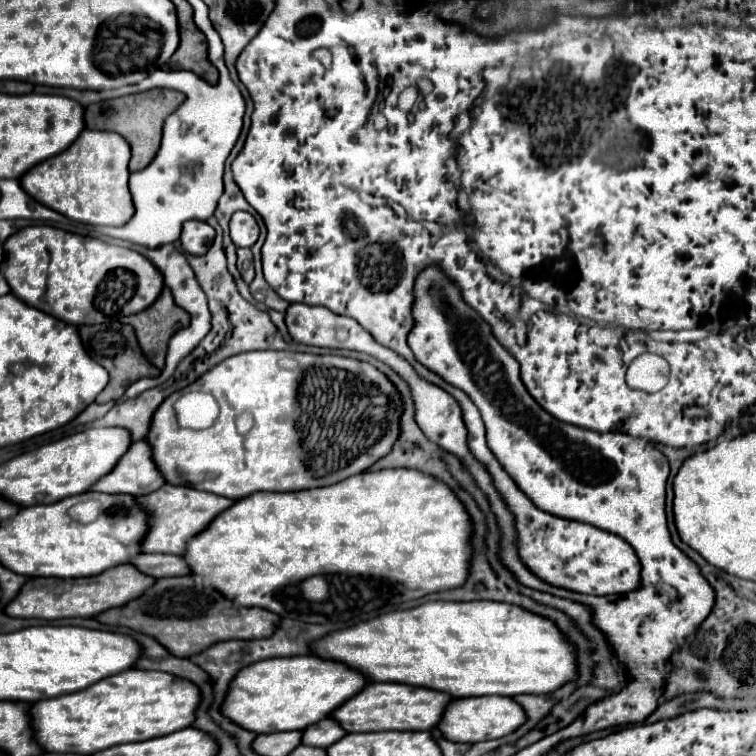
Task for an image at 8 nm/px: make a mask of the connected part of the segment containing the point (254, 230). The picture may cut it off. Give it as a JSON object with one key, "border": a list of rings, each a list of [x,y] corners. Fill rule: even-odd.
{"border":[[[235,212],[229,222],[231,230],[231,240],[235,246],[253,246],[259,238],[259,226],[255,218],[247,212]]]}

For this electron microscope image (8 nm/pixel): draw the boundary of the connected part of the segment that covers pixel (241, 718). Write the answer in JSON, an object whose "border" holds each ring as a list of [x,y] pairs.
{"border":[[[285,656],[283,660],[263,660],[243,668],[231,682],[223,714],[257,734],[303,730],[335,712],[355,692],[367,686],[367,676],[339,660],[307,656]]]}

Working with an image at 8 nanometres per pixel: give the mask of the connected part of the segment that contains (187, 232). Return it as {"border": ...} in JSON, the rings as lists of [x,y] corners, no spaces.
{"border":[[[187,220],[183,224],[183,232],[181,232],[181,244],[189,254],[201,256],[203,252],[207,252],[213,244],[215,238],[215,230],[207,224],[207,222],[199,222],[199,220]]]}

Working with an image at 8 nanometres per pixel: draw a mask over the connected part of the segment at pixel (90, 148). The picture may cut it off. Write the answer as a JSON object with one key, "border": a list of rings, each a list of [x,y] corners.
{"border":[[[83,130],[65,152],[33,166],[21,178],[21,186],[37,202],[71,220],[93,226],[123,226],[135,212],[129,192],[129,158],[131,150],[123,136]]]}

